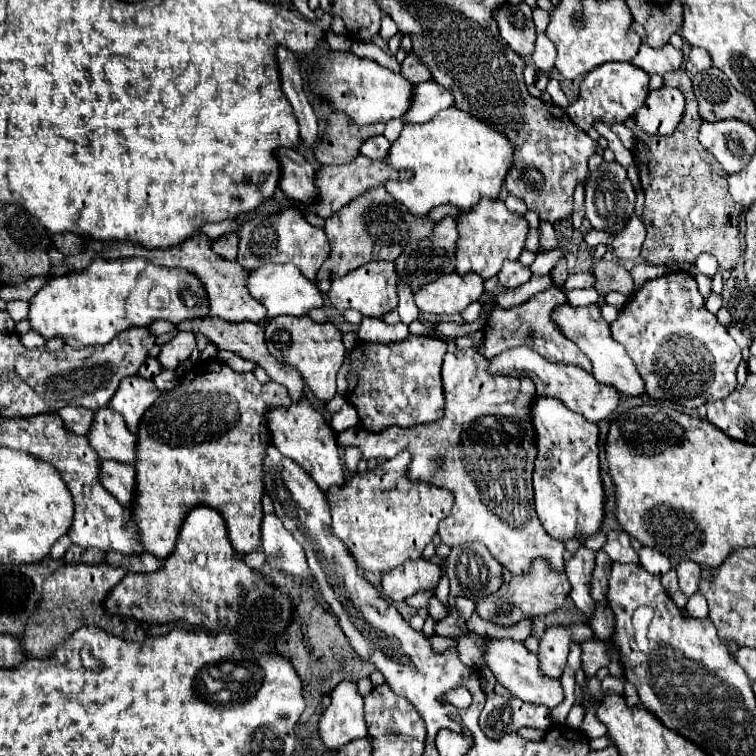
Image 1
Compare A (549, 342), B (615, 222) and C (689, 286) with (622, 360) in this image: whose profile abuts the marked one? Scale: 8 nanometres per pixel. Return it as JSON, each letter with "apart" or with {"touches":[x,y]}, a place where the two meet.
{"A":{"touches":[567,338]},"B":"apart","C":{"touches":[628,356]}}

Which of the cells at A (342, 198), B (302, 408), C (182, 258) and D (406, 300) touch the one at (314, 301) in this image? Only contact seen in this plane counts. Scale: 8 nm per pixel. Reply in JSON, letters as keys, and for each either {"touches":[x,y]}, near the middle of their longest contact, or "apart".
{"A":"apart","B":"apart","C":{"touches":[254,297]},"D":"apart"}

